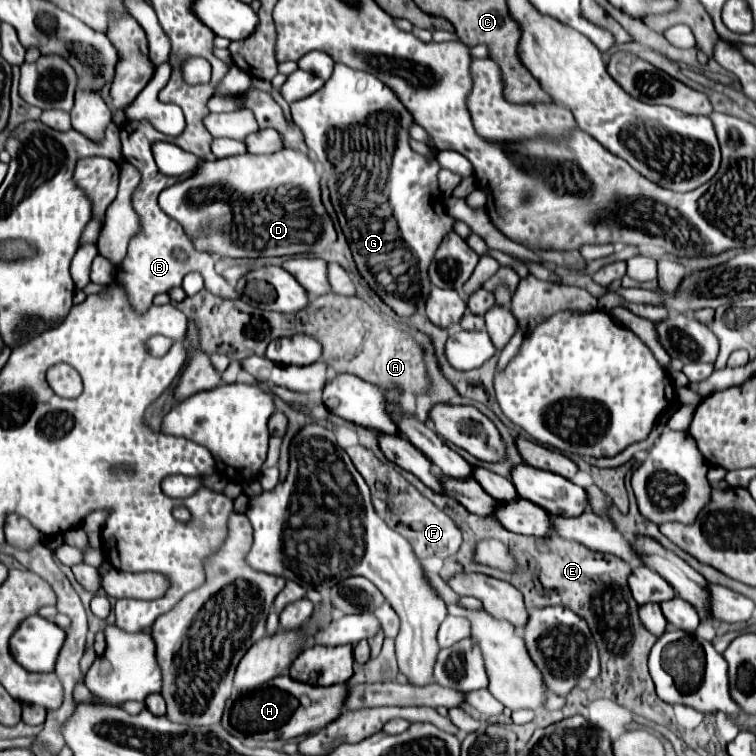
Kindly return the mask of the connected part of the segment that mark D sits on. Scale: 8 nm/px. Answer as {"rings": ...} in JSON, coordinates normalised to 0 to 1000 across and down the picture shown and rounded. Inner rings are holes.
{"rings":[[[398,197],[271,213],[247,239],[216,250],[210,274],[245,300],[261,329],[300,340],[422,337],[446,319],[440,290],[425,266],[425,231]],[[369,247],[377,247],[374,263],[364,255]],[[388,247],[398,253],[382,253]]]}

